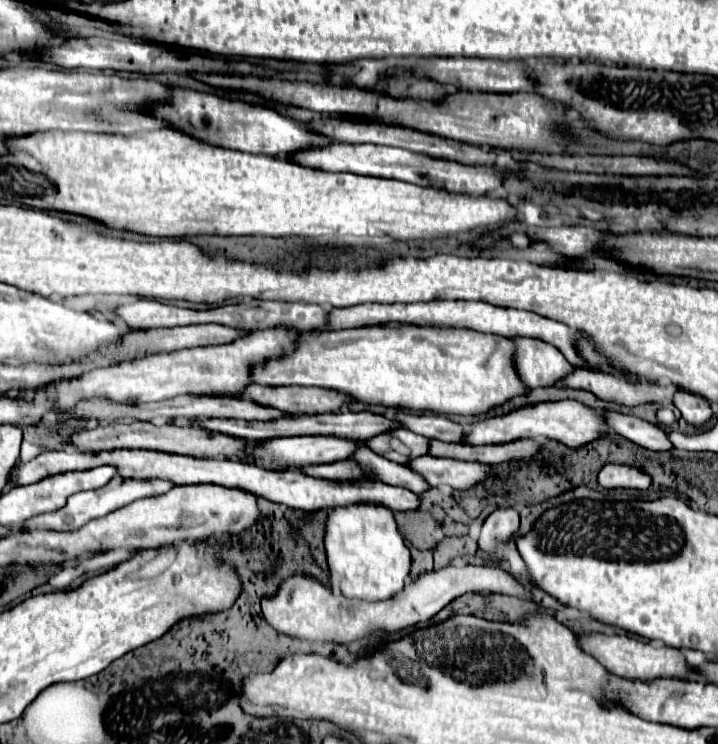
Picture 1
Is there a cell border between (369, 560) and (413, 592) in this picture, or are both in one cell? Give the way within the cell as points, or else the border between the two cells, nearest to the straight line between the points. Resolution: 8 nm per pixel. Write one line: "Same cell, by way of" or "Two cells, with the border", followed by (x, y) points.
Two cells, with the border (339, 591), (350, 599), (371, 602), (383, 601), (393, 597), (396, 593), (400, 593), (404, 589), (404, 585), (412, 579)

